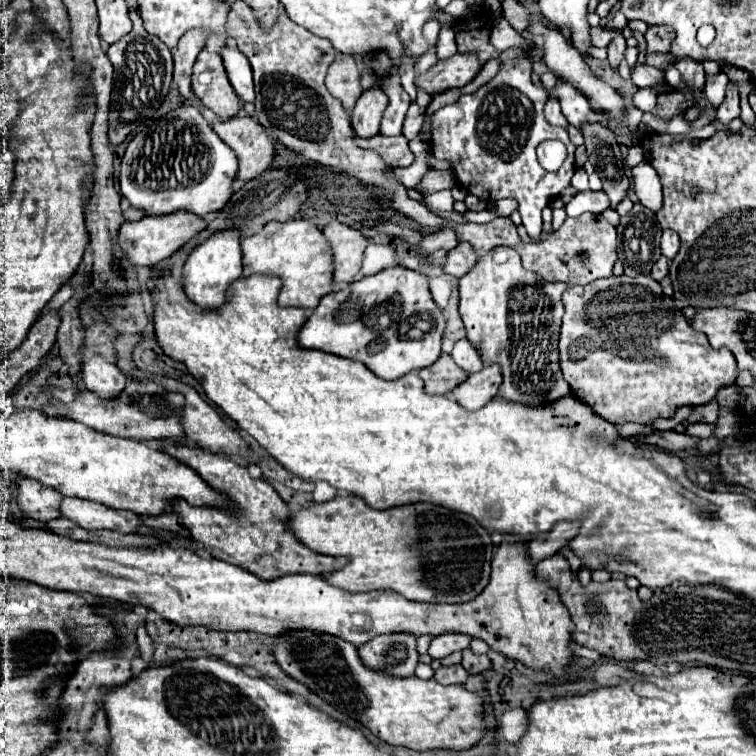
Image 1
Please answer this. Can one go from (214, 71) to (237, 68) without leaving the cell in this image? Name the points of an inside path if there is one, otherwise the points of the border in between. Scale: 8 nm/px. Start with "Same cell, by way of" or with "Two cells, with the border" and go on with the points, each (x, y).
Two cells, with the border (220, 54), (230, 84), (232, 84), (232, 88), (234, 88), (236, 94), (240, 97), (242, 104)

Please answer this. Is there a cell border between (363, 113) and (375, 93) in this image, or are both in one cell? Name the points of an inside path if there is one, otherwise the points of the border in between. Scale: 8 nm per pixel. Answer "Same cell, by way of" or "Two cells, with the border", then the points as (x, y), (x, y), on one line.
Same cell, by way of (363, 101)

